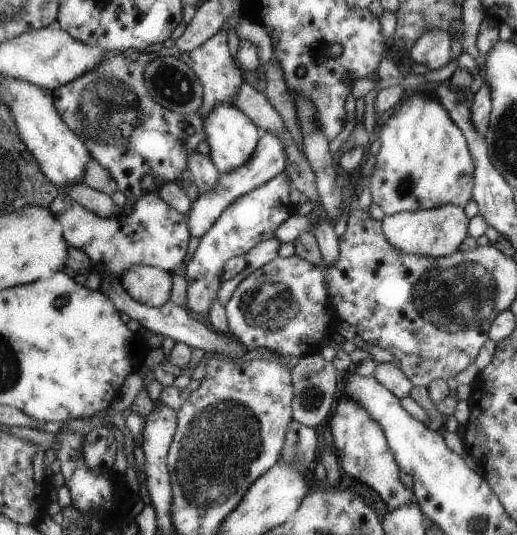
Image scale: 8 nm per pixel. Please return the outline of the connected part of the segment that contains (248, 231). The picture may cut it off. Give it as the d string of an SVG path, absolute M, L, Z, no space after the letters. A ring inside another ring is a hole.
M286 171L278 173L268 182L238 197L232 205L226 207L225 212L217 218L209 232L201 236L194 256L186 263L187 303L184 306L186 309L202 317L208 317L210 308L216 300L216 290L208 288L220 286L218 268L222 268L222 264L226 264L230 258L245 255L254 246L274 238L278 226L294 214L294 206L289 199L289 192L292 189L290 183Z

